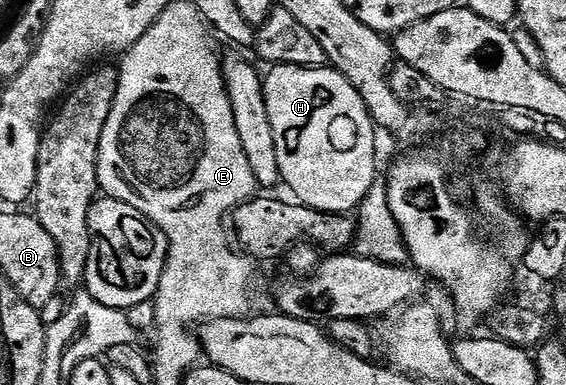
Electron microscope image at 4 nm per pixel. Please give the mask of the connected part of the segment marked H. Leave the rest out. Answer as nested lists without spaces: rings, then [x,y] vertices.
[[[274,65],[263,77],[263,88],[267,99],[267,115],[271,118],[271,132],[275,134],[275,152],[279,155],[279,171],[284,188],[289,188],[294,193],[296,200],[309,209],[320,213],[340,213],[342,215],[352,214],[363,203],[367,191],[371,191],[373,182],[378,180],[377,173],[377,133],[373,123],[373,117],[367,111],[359,91],[351,87],[351,83],[338,69],[322,67],[319,69],[304,69],[294,65]]]

